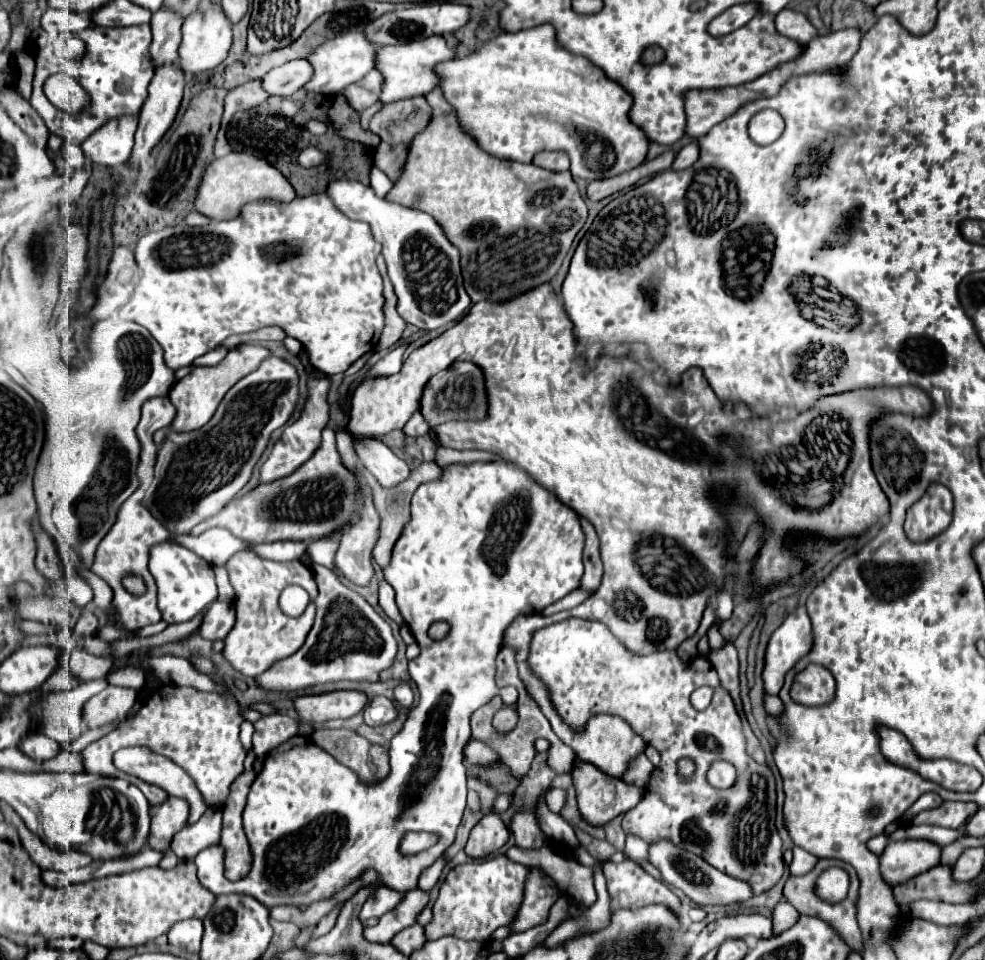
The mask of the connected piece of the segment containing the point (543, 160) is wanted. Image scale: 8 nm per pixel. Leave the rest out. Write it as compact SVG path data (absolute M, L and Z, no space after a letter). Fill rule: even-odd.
M538 153L532 161L534 165L542 167L542 169L548 169L548 171L566 171L570 161L568 161L568 155L566 153Z

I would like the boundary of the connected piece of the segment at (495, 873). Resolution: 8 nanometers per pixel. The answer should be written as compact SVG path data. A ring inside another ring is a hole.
M498 855L482 863L456 865L440 887L440 895L432 909L434 919L424 927L426 937L440 939L450 935L458 939L486 941L492 931L512 921L512 913L516 913L516 905L520 905L520 893L524 893L522 887L526 875L526 865L512 863L506 855Z

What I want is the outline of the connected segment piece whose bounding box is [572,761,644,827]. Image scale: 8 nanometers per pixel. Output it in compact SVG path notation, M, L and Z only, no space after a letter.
M576 761L572 777L574 777L574 789L578 789L578 795L580 795L578 797L578 811L580 811L582 819L594 827L604 827L614 817L634 809L640 803L640 799L644 797L644 789L628 785L622 779L608 777L606 773L600 773L600 769L596 769L594 765L588 765L584 761Z

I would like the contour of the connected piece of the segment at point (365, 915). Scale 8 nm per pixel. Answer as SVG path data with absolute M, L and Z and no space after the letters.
M378 887L362 905L360 911L360 921L366 923L370 917L382 917L390 909L394 909L400 901L404 899L404 893L388 889L388 887Z

